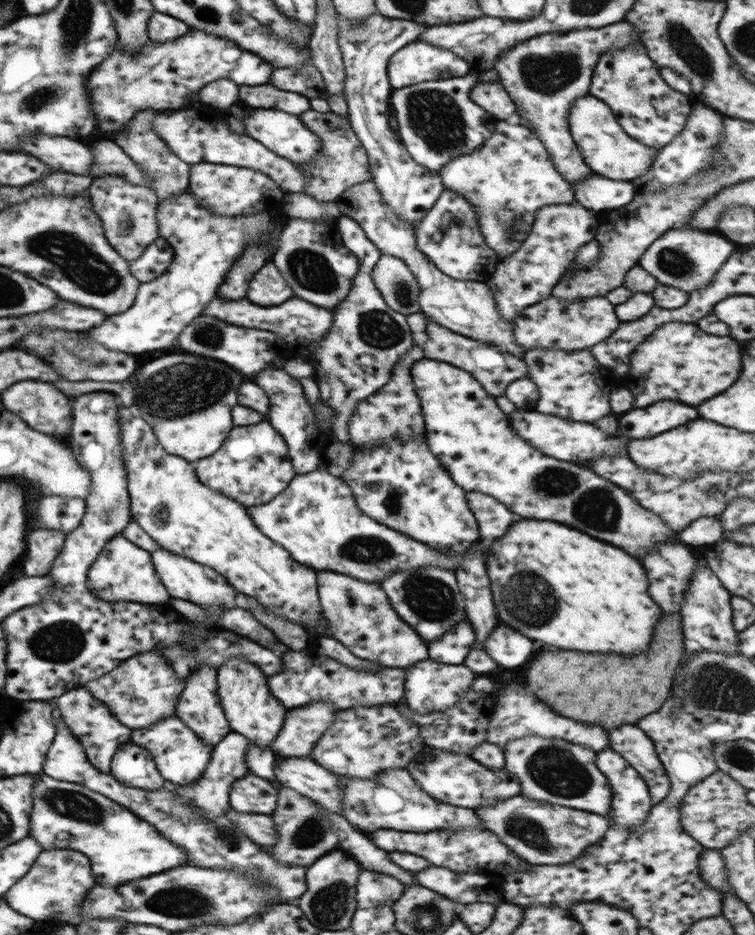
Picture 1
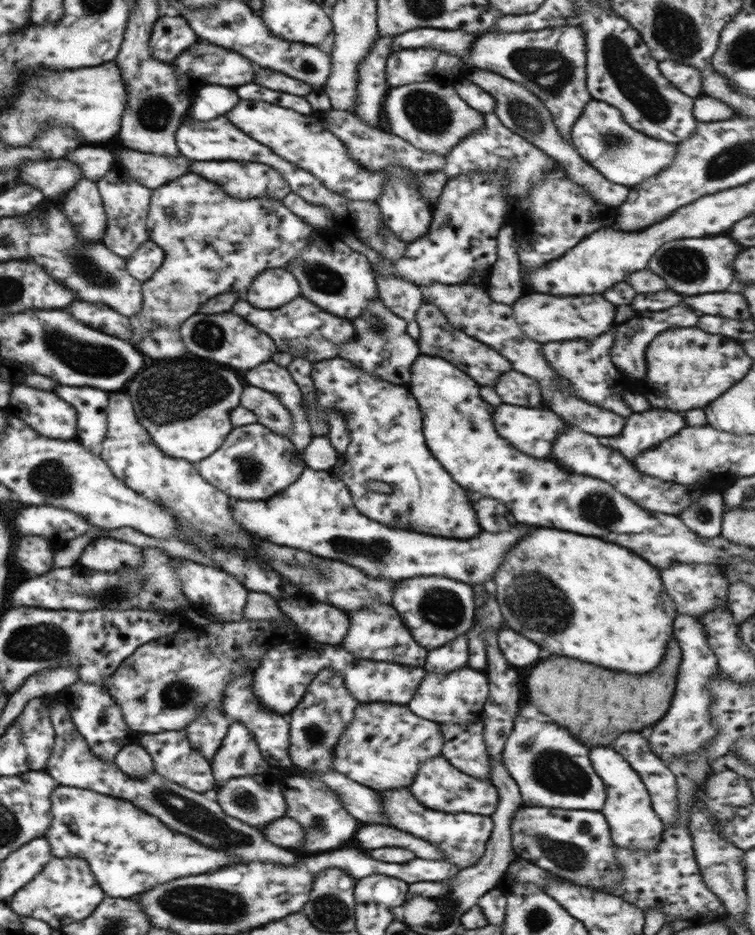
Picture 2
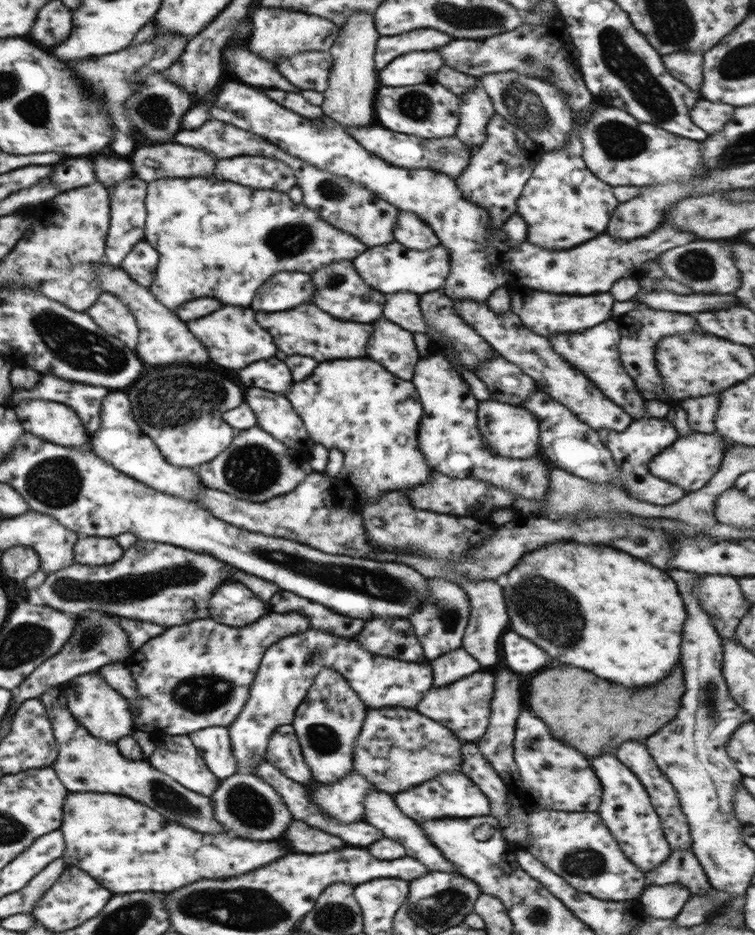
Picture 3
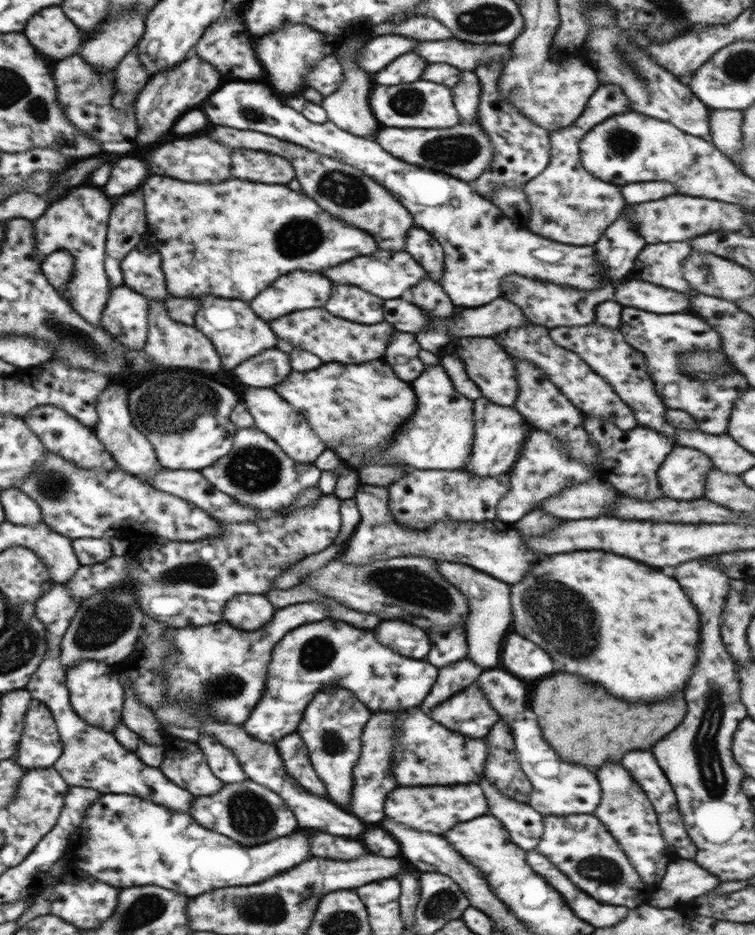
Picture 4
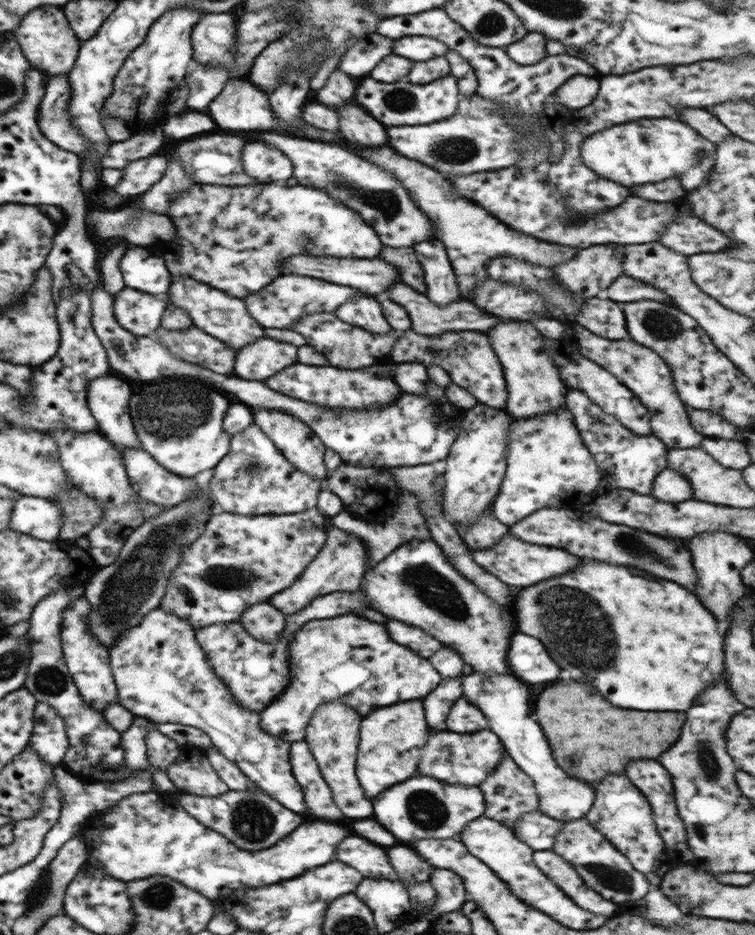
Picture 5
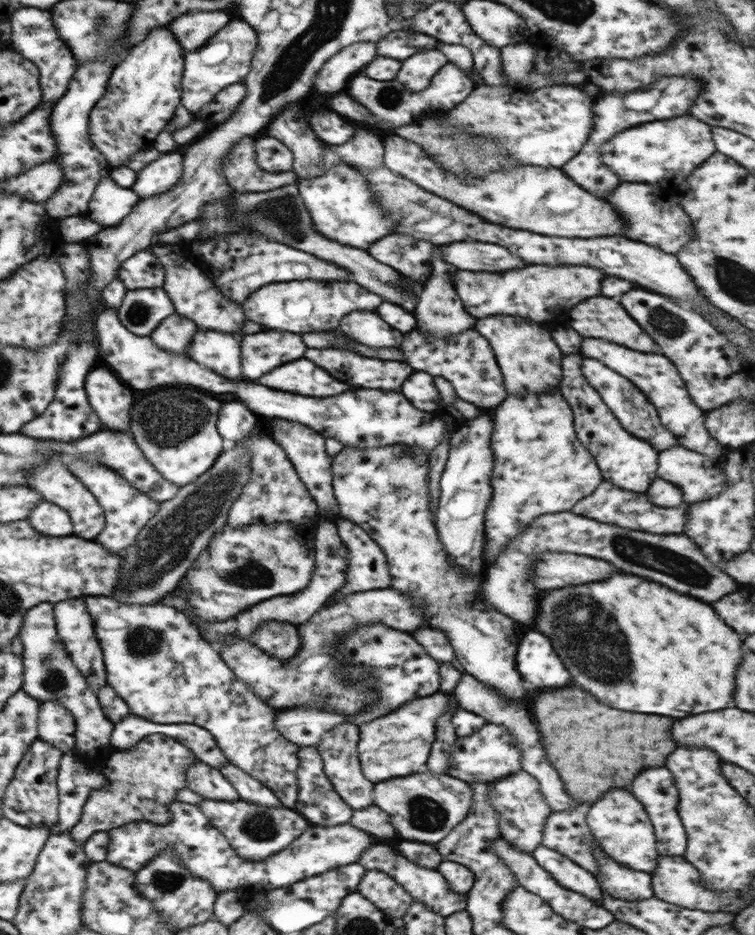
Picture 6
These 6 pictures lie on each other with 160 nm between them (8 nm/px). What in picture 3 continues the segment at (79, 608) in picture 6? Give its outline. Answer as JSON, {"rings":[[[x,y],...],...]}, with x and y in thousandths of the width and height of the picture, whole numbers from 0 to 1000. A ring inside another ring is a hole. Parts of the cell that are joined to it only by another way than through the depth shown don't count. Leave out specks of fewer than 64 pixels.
{"rings":[[[118,719],[102,723],[85,733],[89,756],[97,767],[122,786],[138,794],[155,796],[164,787],[180,781],[172,753],[155,738],[146,736],[143,730],[128,720]]]}

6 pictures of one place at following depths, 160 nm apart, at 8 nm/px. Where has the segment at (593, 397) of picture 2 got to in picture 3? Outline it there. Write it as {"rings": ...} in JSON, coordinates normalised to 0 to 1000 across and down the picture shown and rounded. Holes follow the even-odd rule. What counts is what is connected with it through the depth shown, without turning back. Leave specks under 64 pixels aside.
{"rings":[[[805,342],[795,349],[787,349],[784,353],[763,355],[763,357],[736,357],[731,359],[731,372],[742,379],[750,387],[764,394],[776,404],[781,405],[795,418],[821,434],[826,442],[837,445],[837,448],[860,446],[856,442],[856,425],[849,421],[840,405],[825,395],[820,382],[821,355],[820,347]]]}

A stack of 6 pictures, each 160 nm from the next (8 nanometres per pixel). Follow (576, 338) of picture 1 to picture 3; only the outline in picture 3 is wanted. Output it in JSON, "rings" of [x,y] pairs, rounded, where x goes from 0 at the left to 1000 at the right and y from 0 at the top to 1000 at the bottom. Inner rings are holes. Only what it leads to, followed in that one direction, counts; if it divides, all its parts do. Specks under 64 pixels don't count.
{"rings":[[[705,312],[705,314],[677,316],[677,333],[689,339],[694,349],[715,359],[731,359],[739,355],[766,355],[797,347],[808,340],[813,319],[808,314],[789,314],[789,317],[750,317],[750,314],[723,314],[723,312]]]}

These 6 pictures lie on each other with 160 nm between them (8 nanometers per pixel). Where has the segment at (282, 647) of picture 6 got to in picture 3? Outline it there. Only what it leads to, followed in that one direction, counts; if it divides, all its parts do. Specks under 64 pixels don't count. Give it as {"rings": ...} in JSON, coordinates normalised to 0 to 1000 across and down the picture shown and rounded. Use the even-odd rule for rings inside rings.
{"rings":[[[299,621],[294,624],[275,641],[278,662],[291,667],[309,671],[319,671],[339,665],[348,657],[358,655],[354,647],[347,644],[327,627],[315,621]]]}

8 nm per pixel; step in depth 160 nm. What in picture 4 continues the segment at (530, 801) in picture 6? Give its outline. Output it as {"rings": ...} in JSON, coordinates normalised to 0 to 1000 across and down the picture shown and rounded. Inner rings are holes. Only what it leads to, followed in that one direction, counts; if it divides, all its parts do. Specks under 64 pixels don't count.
{"rings":[[[668,769],[650,776],[650,782],[642,787],[645,796],[645,810],[641,816],[641,830],[668,850],[678,853],[679,857],[701,860],[701,851],[705,847],[705,840],[697,828],[690,822],[682,801],[681,788]]]}

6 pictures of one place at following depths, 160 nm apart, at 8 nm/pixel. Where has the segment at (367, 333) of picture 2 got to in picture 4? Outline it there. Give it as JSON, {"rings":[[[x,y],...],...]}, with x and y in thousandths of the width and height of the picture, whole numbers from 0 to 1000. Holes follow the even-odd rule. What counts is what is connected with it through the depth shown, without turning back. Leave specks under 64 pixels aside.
{"rings":[[[525,354],[519,361],[515,361],[509,385],[519,391],[519,396],[530,406],[546,409],[559,400],[563,393],[555,382],[556,373],[550,357]]]}

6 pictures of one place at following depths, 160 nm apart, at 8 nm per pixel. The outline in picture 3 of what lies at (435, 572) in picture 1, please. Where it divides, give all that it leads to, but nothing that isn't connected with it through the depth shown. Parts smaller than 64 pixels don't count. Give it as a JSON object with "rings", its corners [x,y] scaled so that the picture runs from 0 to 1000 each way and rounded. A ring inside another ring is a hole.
{"rings":[[[576,617],[567,618],[566,626],[571,639],[543,658],[543,665],[546,665],[546,672],[559,690],[562,699],[570,706],[577,706],[585,699],[593,699],[597,695],[612,692],[624,646],[620,636],[611,627],[607,627],[607,624]]]}

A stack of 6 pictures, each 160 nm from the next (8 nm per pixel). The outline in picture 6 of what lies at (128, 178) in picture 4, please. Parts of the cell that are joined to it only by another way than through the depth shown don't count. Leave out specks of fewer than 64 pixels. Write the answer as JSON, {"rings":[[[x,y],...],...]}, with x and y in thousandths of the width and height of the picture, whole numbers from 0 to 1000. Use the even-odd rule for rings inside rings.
{"rings":[[[217,165],[209,171],[193,174],[183,184],[180,195],[174,202],[185,211],[196,212],[220,205],[232,198],[242,185],[238,165]]]}

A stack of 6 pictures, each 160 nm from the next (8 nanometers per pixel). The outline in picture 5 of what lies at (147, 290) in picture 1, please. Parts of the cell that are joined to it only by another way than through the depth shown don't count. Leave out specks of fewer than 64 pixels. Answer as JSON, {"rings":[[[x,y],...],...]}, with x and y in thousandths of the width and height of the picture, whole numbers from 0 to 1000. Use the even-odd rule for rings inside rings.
{"rings":[[[260,196],[250,205],[240,205],[221,222],[232,242],[229,257],[219,258],[215,270],[226,295],[252,295],[305,317],[326,319],[347,310],[366,295],[376,276],[407,272],[442,276],[495,276],[507,264],[501,249],[473,227],[437,212],[433,205],[399,197],[380,200],[374,196],[350,199],[275,199]]]}

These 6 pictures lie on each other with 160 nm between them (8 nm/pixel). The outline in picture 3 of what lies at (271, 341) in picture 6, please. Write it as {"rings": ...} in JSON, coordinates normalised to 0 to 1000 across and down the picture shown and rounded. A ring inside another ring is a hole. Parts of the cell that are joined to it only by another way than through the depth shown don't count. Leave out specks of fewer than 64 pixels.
{"rings":[[[368,383],[344,385],[344,387],[336,387],[334,391],[326,391],[323,396],[318,396],[318,406],[326,413],[336,413],[336,404],[339,404],[339,415],[350,415],[350,417],[376,421],[376,424],[381,421],[381,417],[387,413],[384,396]]]}

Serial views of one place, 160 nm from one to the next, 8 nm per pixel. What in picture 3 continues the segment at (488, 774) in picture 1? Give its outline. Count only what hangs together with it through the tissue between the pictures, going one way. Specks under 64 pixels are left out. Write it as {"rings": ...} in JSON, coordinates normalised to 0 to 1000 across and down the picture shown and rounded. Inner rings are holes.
{"rings":[[[612,825],[583,827],[554,841],[522,849],[527,864],[546,877],[572,877],[572,875],[623,875],[649,872],[648,853]]]}

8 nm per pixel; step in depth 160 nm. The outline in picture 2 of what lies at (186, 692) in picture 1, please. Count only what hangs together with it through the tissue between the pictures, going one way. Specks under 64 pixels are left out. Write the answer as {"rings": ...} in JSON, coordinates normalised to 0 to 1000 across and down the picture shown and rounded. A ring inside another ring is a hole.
{"rings":[[[273,756],[262,761],[244,780],[254,800],[262,800],[262,804],[279,815],[289,805],[305,773],[299,765],[289,758]]]}

